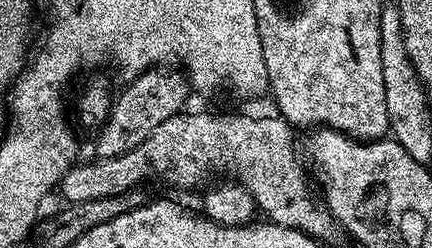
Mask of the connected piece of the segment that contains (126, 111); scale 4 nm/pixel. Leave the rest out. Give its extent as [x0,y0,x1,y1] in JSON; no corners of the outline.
[94,69,190,159]

